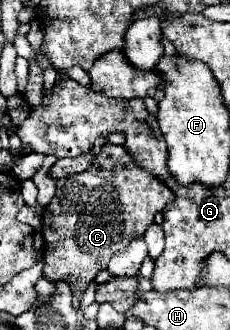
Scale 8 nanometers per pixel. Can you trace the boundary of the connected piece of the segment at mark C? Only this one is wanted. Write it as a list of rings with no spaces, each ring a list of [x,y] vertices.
[[[106,143],[86,171],[56,181],[56,195],[42,211],[46,277],[66,281],[78,309],[96,273],[106,269],[114,253],[126,249],[132,239],[142,237],[146,227],[154,223],[154,215],[172,201],[172,191],[146,169],[138,167],[122,145]]]

